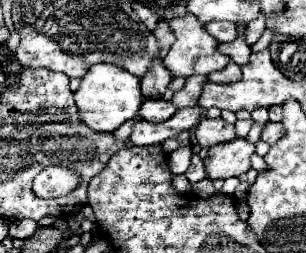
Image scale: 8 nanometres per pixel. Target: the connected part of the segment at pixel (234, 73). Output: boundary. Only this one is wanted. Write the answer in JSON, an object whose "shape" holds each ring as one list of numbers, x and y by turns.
{"shape":[[230,62,224,70,214,72,212,76,208,76,210,82,218,82,218,84,228,84,228,82,236,82,240,80,240,66,236,62]]}

